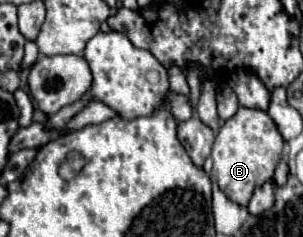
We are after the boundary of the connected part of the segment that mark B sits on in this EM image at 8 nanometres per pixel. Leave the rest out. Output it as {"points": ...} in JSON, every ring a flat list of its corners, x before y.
{"points":[[239,107,239,111,229,121,225,121,225,125,217,133,211,153,213,159,211,177,217,179,221,191,231,201,247,205,253,195,253,189,273,179,273,171,281,159,283,145,285,141,279,135,279,129,275,127,275,121,267,115,267,111]]}

